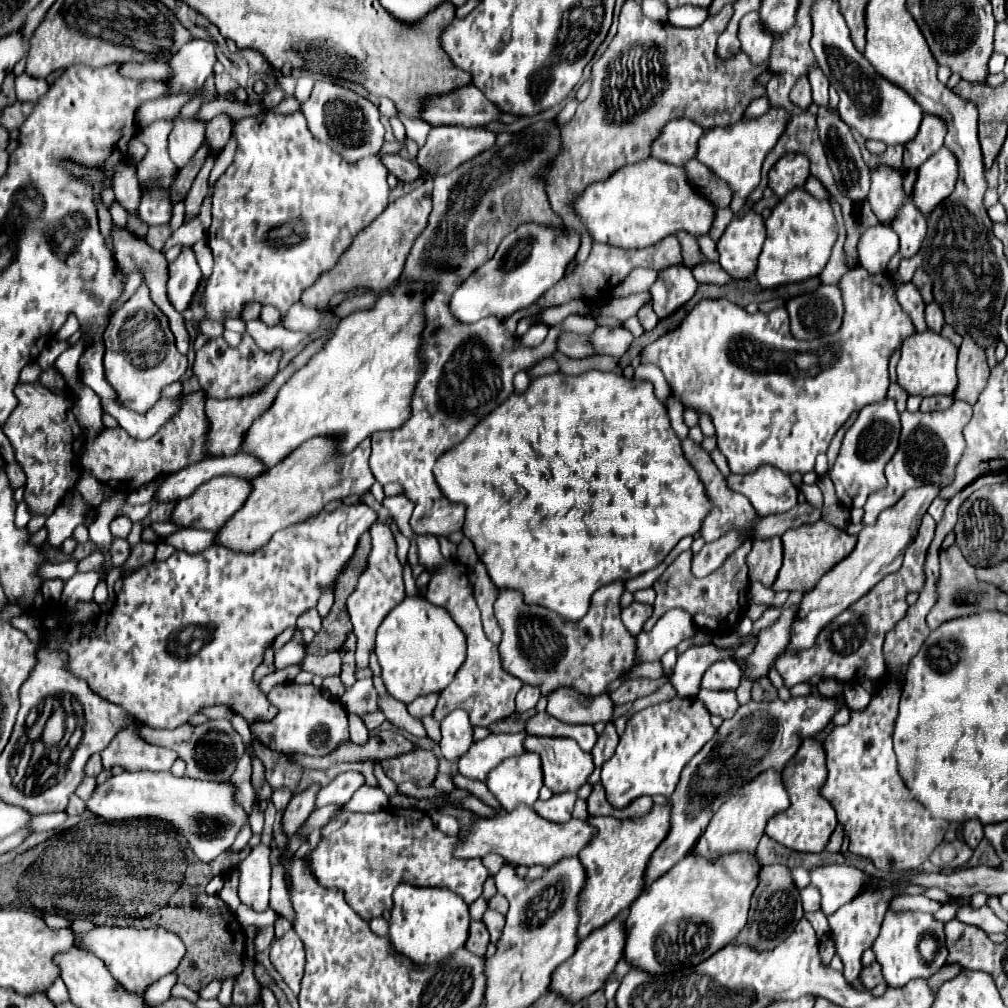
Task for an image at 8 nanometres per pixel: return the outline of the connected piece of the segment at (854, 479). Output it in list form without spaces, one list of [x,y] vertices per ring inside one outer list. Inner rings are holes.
[[[882,399],[878,403],[872,403],[870,407],[864,407],[858,413],[856,421],[850,425],[850,429],[844,435],[840,455],[830,471],[830,479],[836,487],[836,495],[846,509],[862,507],[870,491],[882,489],[886,485],[884,467],[896,453],[898,441],[900,441],[900,415],[892,399]]]

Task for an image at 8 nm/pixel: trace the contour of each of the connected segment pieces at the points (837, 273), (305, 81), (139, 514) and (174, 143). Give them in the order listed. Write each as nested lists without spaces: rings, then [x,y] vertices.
[[[832,199],[832,207],[834,207],[834,215],[836,215],[836,221],[838,221],[838,227],[840,227],[840,235],[838,235],[838,243],[832,251],[832,257],[830,257],[830,263],[826,265],[826,269],[820,273],[820,283],[822,285],[836,285],[840,281],[840,277],[848,271],[846,263],[844,263],[844,239],[846,239],[846,229],[844,229],[844,221],[842,221],[842,213],[840,213],[840,207],[838,203],[834,203]]]
[[[298,77],[298,85],[296,85],[296,91],[294,91],[294,97],[298,99],[298,101],[302,101],[302,99],[308,99],[310,97],[310,91],[312,91],[312,79],[308,79],[308,77]]]
[[[124,505],[124,509],[120,509],[116,515],[126,515],[132,523],[144,521],[150,513],[150,505]]]
[[[176,119],[168,137],[168,153],[176,167],[184,167],[204,143],[204,125],[196,119]]]

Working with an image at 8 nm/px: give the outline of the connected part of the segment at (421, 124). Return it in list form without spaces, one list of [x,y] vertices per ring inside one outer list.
[[[398,113],[396,117],[404,123],[404,127],[406,127],[406,137],[412,139],[412,141],[416,141],[418,147],[422,147],[422,143],[426,141],[426,135],[428,135],[428,131],[430,131],[430,125],[428,125],[426,121],[422,121],[422,119],[412,119],[412,117],[406,117],[406,115],[402,115],[402,113]]]

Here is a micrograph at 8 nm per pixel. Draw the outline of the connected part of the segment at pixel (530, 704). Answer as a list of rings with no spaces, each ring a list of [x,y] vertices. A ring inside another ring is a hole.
[[[524,685],[516,695],[516,713],[524,713],[528,709],[534,709],[540,699],[540,691],[534,685]]]

